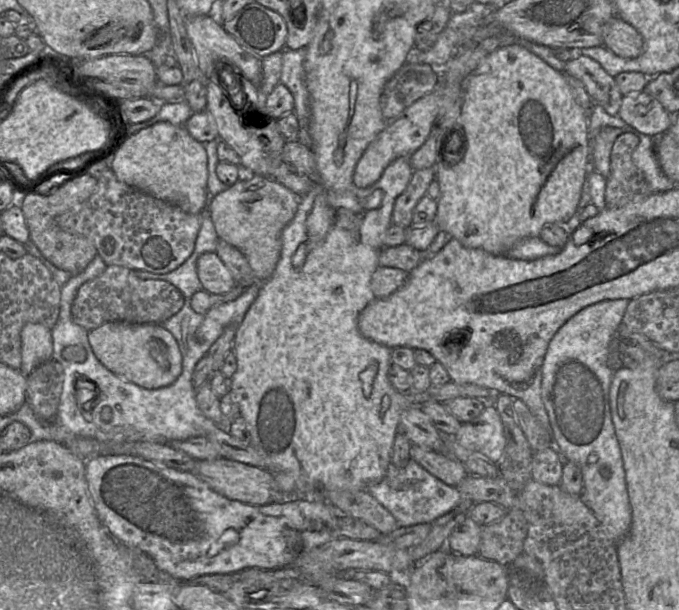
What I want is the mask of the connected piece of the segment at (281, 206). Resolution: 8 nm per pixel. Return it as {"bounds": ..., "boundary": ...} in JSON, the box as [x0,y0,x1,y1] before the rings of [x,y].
{"bounds":[207,174,299,282],"boundary":[[[257,174],[238,180],[208,199],[207,209],[219,239],[243,253],[256,281],[264,282],[273,274],[281,255],[282,231],[295,217],[299,199],[281,183]]]}

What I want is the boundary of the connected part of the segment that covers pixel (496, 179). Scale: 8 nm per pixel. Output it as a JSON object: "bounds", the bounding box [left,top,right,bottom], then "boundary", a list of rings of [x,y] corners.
{"bounds":[433,44,590,256],"boundary":[[[511,44],[509,46],[498,47],[495,51],[493,51],[490,55],[488,55],[471,74],[469,74],[464,79],[461,112],[460,112],[460,116],[458,119],[458,126],[462,129],[462,132],[464,134],[464,143],[462,143],[461,153],[458,157],[458,163],[454,165],[449,165],[443,162],[444,160],[443,153],[440,153],[440,151],[438,150],[437,162],[433,167],[435,180],[439,183],[439,188],[440,188],[440,194],[437,199],[437,213],[436,213],[436,220],[435,220],[439,228],[439,231],[445,232],[448,236],[450,236],[450,238],[456,239],[466,248],[480,249],[495,256],[504,256],[507,253],[507,251],[511,249],[518,241],[525,239],[525,238],[539,237],[542,228],[547,224],[576,223],[575,217],[579,213],[578,204],[579,204],[579,200],[581,197],[581,191],[582,191],[583,184],[587,179],[587,163],[590,162],[589,142],[588,142],[588,134],[587,134],[588,117],[586,117],[583,109],[579,106],[579,104],[575,100],[570,87],[566,83],[565,76],[566,74],[564,74],[563,72],[554,70],[552,67],[550,67],[548,64],[546,64],[536,55],[529,52],[527,49],[521,46],[518,46],[518,45]]]}

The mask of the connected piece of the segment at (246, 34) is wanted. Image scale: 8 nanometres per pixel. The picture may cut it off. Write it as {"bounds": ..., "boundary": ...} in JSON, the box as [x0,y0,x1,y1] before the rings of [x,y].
{"bounds":[221,2,287,58],"boundary":[[[251,2],[237,12],[232,19],[221,22],[221,24],[224,30],[230,34],[242,48],[260,58],[282,51],[285,48],[287,27],[284,19],[275,11],[257,2]]]}

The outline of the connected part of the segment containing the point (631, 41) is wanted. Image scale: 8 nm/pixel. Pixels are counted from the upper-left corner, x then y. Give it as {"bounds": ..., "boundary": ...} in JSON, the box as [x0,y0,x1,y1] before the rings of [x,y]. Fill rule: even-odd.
{"bounds":[602,16,643,58],"boundary":[[[618,16],[603,26],[602,38],[603,46],[622,58],[637,58],[643,51],[642,36]]]}

